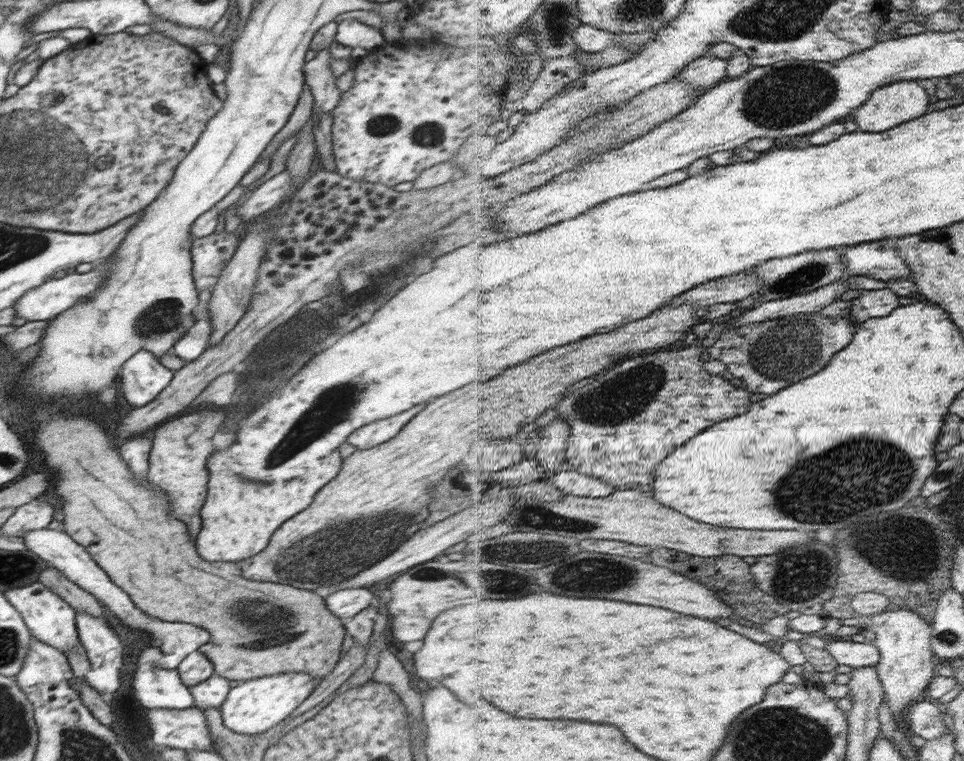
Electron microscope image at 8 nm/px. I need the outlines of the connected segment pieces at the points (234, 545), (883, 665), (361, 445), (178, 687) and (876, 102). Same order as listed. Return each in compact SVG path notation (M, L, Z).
M230 448L214 451L207 462L207 497L201 506L202 532L196 538L196 548L204 560L236 563L264 550L280 524L308 508L316 492L340 472L343 459L338 451L334 451L324 459L310 462L306 468L298 466L288 474L288 480L268 484L254 484L244 480L240 474L234 474L230 468Z
M902 608L897 611L886 610L876 615L857 614L845 623L850 626L866 627L876 634L874 642L881 650L881 663L877 667L879 678L886 687L886 702L896 716L900 732L912 736L914 733L907 718L908 710L916 701L922 700L922 692L930 686L936 668L935 652L931 643L931 622L915 610Z
M426 403L418 404L409 410L401 412L401 414L372 422L363 428L358 428L346 441L352 444L352 446L356 446L358 450L364 450L376 446L377 444L382 444L394 438L399 431L425 407Z
M158 644L146 647L136 659L136 672L132 676L132 688L134 698L146 709L185 709L195 704L192 693L179 676L177 670L164 670L154 666L152 662L160 660L164 656Z
M917 80L898 81L879 88L878 91L871 95L871 99L853 115L859 124L859 130L886 132L899 127L901 124L919 119L922 114L926 115L928 104L930 104L928 92L918 84Z

